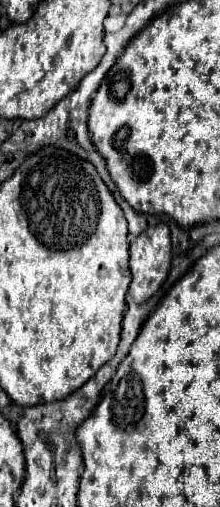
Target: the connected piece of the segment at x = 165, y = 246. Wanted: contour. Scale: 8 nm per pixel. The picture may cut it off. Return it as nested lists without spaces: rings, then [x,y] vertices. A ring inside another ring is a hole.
[[[166,223],[148,227],[130,245],[130,297],[134,303],[148,301],[166,281],[172,261],[170,229]]]

